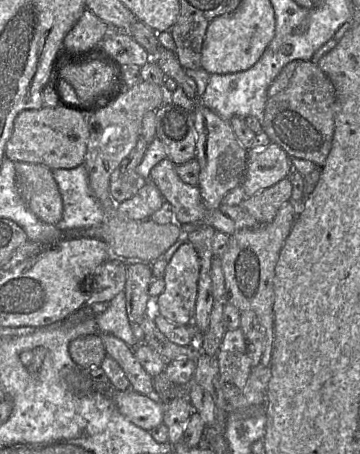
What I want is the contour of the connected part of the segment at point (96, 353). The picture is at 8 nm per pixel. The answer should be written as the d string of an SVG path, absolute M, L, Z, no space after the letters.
M99 334L80 336L69 344L72 360L82 369L99 367L107 356Z

